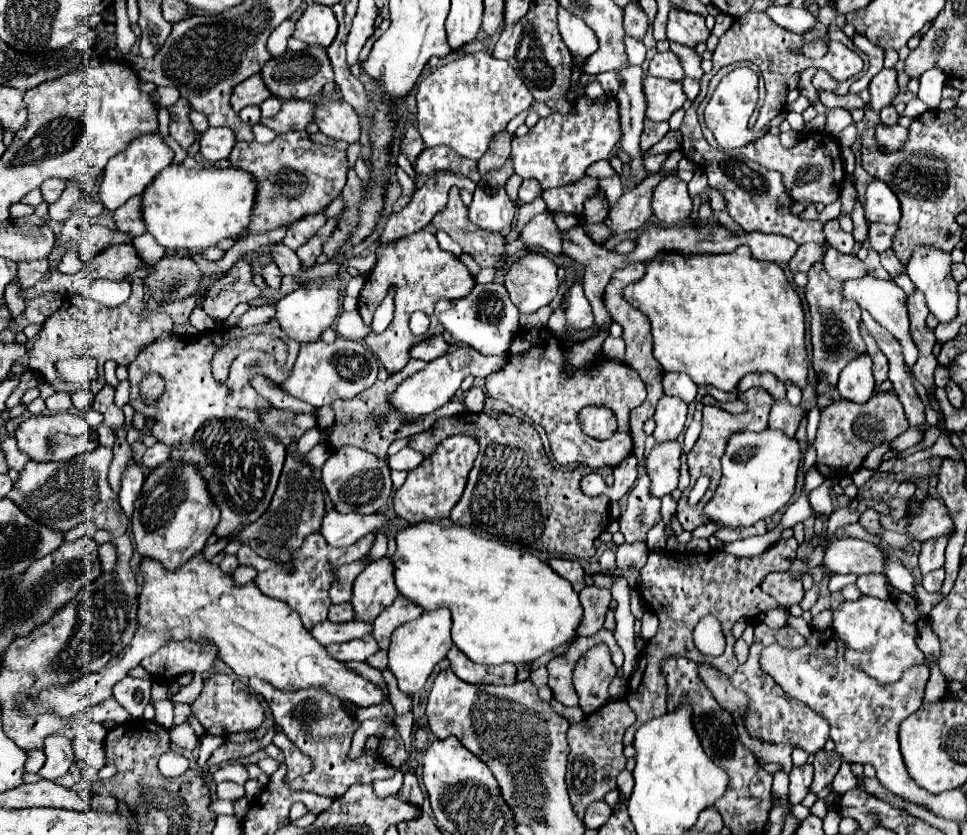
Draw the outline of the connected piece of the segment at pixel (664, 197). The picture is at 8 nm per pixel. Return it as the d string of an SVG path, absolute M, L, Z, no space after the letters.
M667 175L659 181L653 189L651 209L653 215L665 225L679 225L691 213L691 197L687 193L687 183L681 181L677 175Z

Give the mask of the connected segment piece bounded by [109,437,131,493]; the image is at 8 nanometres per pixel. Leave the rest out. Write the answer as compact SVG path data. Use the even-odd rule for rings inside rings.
M115 437L115 445L113 445L113 461L111 461L111 469L109 469L109 485L111 489L117 493L121 487L121 475L123 475L123 467L129 461L131 455L131 447L127 447L125 437Z

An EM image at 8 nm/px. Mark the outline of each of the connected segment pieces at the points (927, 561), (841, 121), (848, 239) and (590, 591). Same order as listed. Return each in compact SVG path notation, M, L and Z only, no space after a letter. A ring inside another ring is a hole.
M939 537L939 539L931 539L927 543L921 545L921 553L919 553L919 569L921 573L929 573L935 571L939 567L943 567L943 551L947 547L947 539Z
M813 101L811 105L815 107L815 111L817 111L817 113L827 115L825 131L829 131L829 135L835 135L835 137L837 137L841 129L845 129L847 125L851 125L851 123L853 123L853 119L851 119L849 111L845 111L845 109L827 109L825 105L821 105L821 103L817 103L817 101Z
M831 219L829 223L823 225L823 231L825 231L825 237L827 237L827 243L837 249L839 253L854 255L853 249L855 245L855 239L851 233L845 233L841 231L839 227L839 219Z
M585 587L579 593L581 605L583 605L583 623L577 629L577 635L595 635L605 621L605 613L609 609L611 593L609 589L599 589L599 587Z

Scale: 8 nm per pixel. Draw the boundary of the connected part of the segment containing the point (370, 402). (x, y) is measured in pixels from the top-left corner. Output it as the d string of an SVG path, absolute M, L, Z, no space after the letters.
M409 359L409 363L407 363L399 373L389 375L387 381L383 381L383 383L377 381L375 385L371 385L371 387L365 389L363 393L355 395L353 399L339 399L337 403L333 403L333 409L335 409L335 425L333 425L333 433L331 433L331 437L329 437L329 449L335 451L337 447L343 447L343 445L355 445L355 447L359 447L359 449L367 449L367 451L375 453L377 457L385 457L385 455L387 455L387 447L389 447L393 441L403 439L403 437L417 435L417 433L433 427L433 423L435 423L439 417L451 417L451 415L460 415L463 413L463 411L465 411L463 403L454 400L449 401L447 405L443 405L439 411L435 411L435 413L431 413L431 415L425 415L425 417L421 417L421 419L409 419L409 421L407 421L407 419L401 419L401 415L393 415L393 417L387 419L387 423L383 423L383 429L375 429L375 421L371 421L369 415L373 415L373 411L375 411L375 415L377 415L379 411L385 411L385 399L387 399L387 395L389 395L391 391L395 391L395 389L403 383L403 379L407 379L409 375L413 375L415 371L419 371L419 369L423 369L423 367L425 367L425 361L421 361L421 359Z

